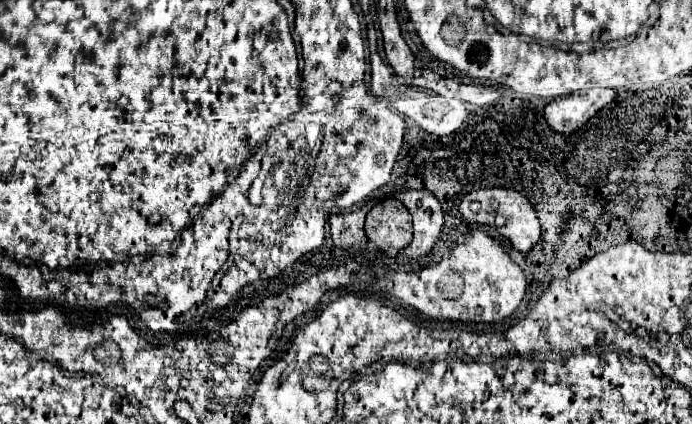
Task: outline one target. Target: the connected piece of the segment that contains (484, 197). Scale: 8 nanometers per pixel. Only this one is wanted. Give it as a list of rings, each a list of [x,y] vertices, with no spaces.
[[[475,189],[471,193],[467,193],[461,201],[461,213],[463,217],[469,221],[469,223],[481,223],[481,225],[493,225],[497,215],[505,217],[505,225],[499,227],[499,233],[503,237],[507,237],[511,241],[511,245],[521,251],[521,253],[527,253],[533,249],[533,245],[539,241],[539,235],[541,235],[541,227],[539,227],[539,221],[537,221],[537,215],[535,215],[535,209],[533,205],[529,203],[529,199],[513,189]]]

